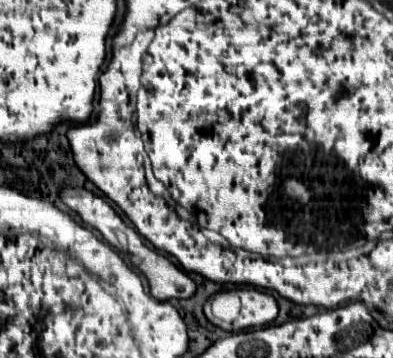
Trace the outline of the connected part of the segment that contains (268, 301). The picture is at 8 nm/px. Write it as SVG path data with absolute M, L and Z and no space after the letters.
M238 288L236 296L240 298L242 308L240 308L240 314L238 314L238 318L234 322L224 322L224 320L216 318L212 314L212 300L208 300L204 304L206 318L214 326L220 326L220 328L230 330L230 332L238 332L238 330L270 324L278 316L278 302L268 292L262 292L262 290L256 290L256 288Z

